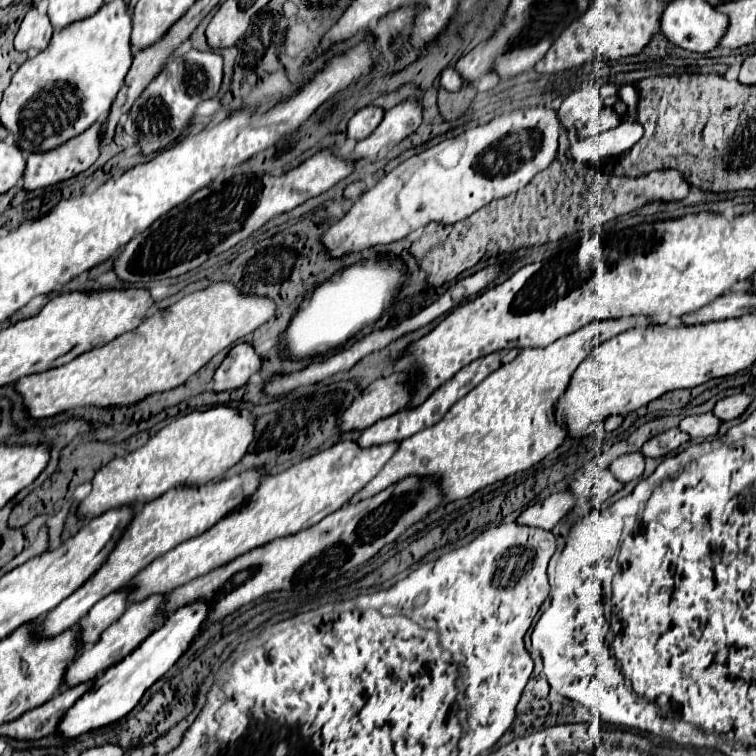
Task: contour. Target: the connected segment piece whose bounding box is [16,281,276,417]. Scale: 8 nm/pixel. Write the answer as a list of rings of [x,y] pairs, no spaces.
[[[232,281],[210,283],[206,289],[186,295],[166,309],[158,309],[152,317],[148,317],[134,331],[128,331],[102,347],[96,347],[92,351],[86,351],[84,355],[78,355],[64,367],[54,367],[54,369],[18,379],[16,391],[22,393],[24,405],[32,417],[50,417],[50,415],[56,415],[56,413],[62,413],[80,405],[96,405],[96,407],[132,405],[150,393],[160,393],[160,391],[168,391],[172,387],[182,385],[190,375],[202,369],[218,351],[234,345],[240,337],[252,333],[256,327],[272,319],[272,315],[276,315],[274,301],[264,299],[262,295],[242,293],[240,287],[236,287],[236,283]]]

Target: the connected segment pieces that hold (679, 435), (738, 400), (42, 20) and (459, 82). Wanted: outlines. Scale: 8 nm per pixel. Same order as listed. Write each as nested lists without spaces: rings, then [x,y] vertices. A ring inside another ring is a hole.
[[[668,429],[652,439],[648,439],[642,447],[642,455],[646,457],[664,457],[668,455],[670,451],[674,451],[676,447],[680,447],[682,443],[686,443],[690,437],[680,431],[680,429]]]
[[[738,393],[738,395],[730,395],[726,399],[720,399],[714,409],[712,409],[712,415],[716,415],[720,421],[728,421],[728,419],[734,419],[738,415],[742,415],[746,411],[746,407],[750,405],[752,397],[750,395],[744,395],[744,393]]]
[[[30,9],[20,25],[14,45],[18,51],[28,51],[32,47],[44,49],[48,47],[50,37],[52,37],[52,23],[48,15],[38,13],[38,9]]]
[[[446,67],[442,71],[440,79],[442,79],[442,87],[446,87],[448,91],[458,91],[466,83],[464,79],[460,79],[460,75],[454,71],[454,67]]]

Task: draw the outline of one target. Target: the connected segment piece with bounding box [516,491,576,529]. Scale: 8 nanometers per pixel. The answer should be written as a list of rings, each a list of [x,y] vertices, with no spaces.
[[[570,491],[552,493],[546,499],[536,501],[534,505],[526,507],[516,523],[526,527],[540,527],[540,529],[552,529],[572,507],[576,505],[576,499]]]

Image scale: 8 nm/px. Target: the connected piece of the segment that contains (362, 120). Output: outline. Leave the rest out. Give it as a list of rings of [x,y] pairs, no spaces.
[[[368,105],[360,111],[356,111],[348,123],[348,137],[356,139],[356,141],[366,139],[378,127],[382,117],[384,117],[384,109],[374,107],[374,105]]]

